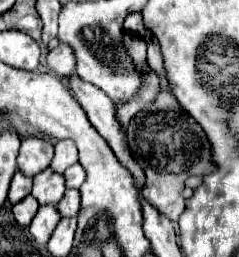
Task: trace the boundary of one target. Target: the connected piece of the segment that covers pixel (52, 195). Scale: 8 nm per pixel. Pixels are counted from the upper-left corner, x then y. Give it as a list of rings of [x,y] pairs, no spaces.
[[[47,167],[39,175],[35,175],[33,181],[35,183],[33,183],[31,195],[41,205],[45,205],[45,203],[53,203],[55,205],[63,197],[63,193],[65,193],[65,179],[63,179],[63,175],[53,171],[51,167]]]

